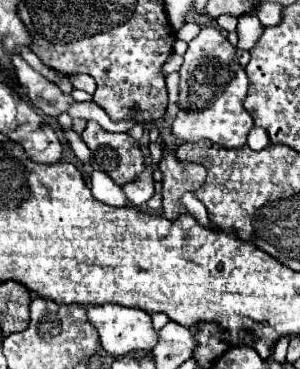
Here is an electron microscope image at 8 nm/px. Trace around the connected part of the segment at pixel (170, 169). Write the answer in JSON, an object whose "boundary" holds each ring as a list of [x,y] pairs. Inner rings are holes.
{"boundary":[[[162,142],[164,156],[160,160],[160,172],[162,172],[162,198],[164,198],[164,214],[166,218],[178,218],[182,214],[184,206],[180,206],[180,196],[184,192],[198,190],[206,180],[206,166],[182,162],[178,160],[168,148],[166,142]]]}

